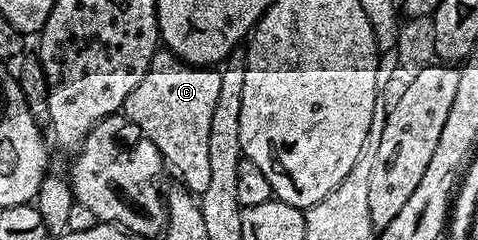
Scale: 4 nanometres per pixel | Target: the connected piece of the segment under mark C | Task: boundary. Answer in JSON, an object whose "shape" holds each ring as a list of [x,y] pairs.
{"shape":[[[158,50],[147,74],[143,74],[143,82],[125,99],[123,115],[155,142],[166,165],[181,175],[180,183],[194,194],[207,190],[211,179],[207,142],[215,104],[219,102],[220,81],[221,74],[216,67],[187,64],[168,50]]]}

